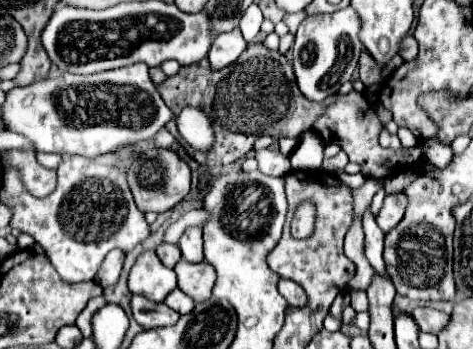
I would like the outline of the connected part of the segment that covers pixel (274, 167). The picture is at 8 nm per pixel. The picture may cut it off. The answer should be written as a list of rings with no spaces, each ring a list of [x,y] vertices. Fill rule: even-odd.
[[[262,149],[256,151],[256,159],[258,159],[258,169],[266,175],[272,177],[284,177],[288,171],[292,171],[290,167],[290,159],[284,157],[282,153],[274,153],[270,149]]]

